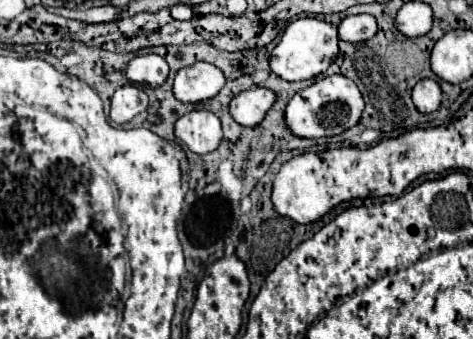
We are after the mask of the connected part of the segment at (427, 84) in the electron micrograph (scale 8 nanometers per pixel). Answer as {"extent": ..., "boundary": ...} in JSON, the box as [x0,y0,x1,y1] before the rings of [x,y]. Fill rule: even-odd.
{"extent":[412,79,442,113],"boundary":[[[422,79],[412,89],[412,101],[420,113],[432,113],[442,101],[442,89],[434,79]]]}

